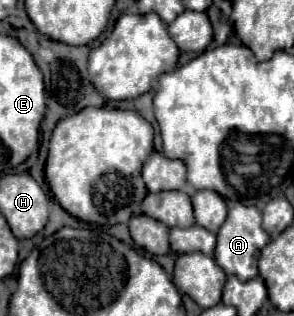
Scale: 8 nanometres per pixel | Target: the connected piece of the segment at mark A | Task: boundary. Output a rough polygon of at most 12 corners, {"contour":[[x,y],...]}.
{"contour":[[233,203],[217,233],[215,261],[253,279],[269,235],[257,207]]}

